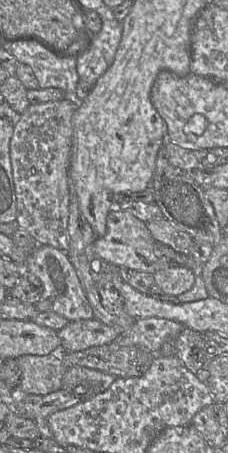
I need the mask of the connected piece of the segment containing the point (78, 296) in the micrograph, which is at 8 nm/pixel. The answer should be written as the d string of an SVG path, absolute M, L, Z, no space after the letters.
M39 245L28 255L24 269L42 283L42 295L35 304L38 313L52 311L63 316L69 322L93 318L92 308L66 252L49 245Z

